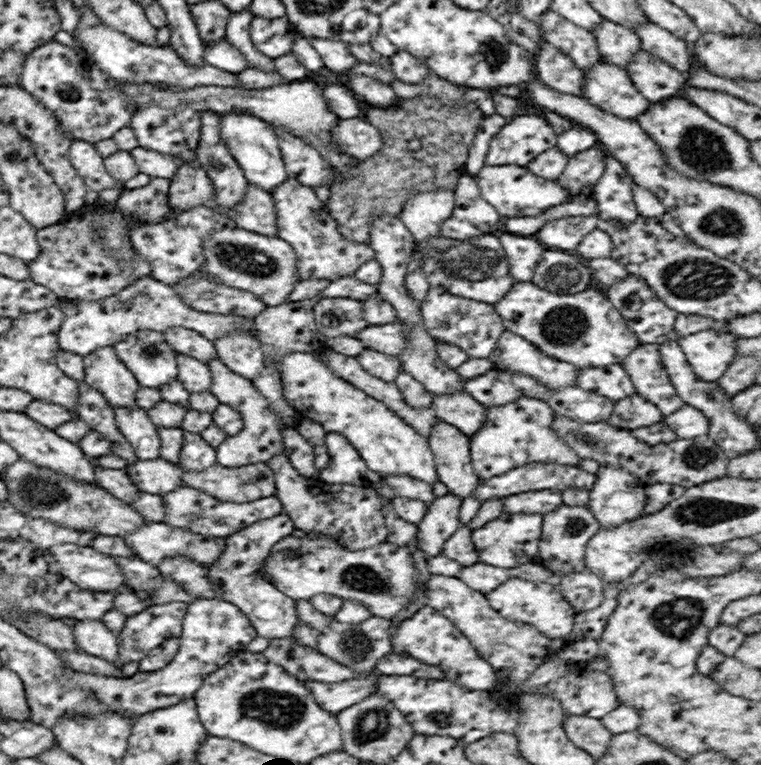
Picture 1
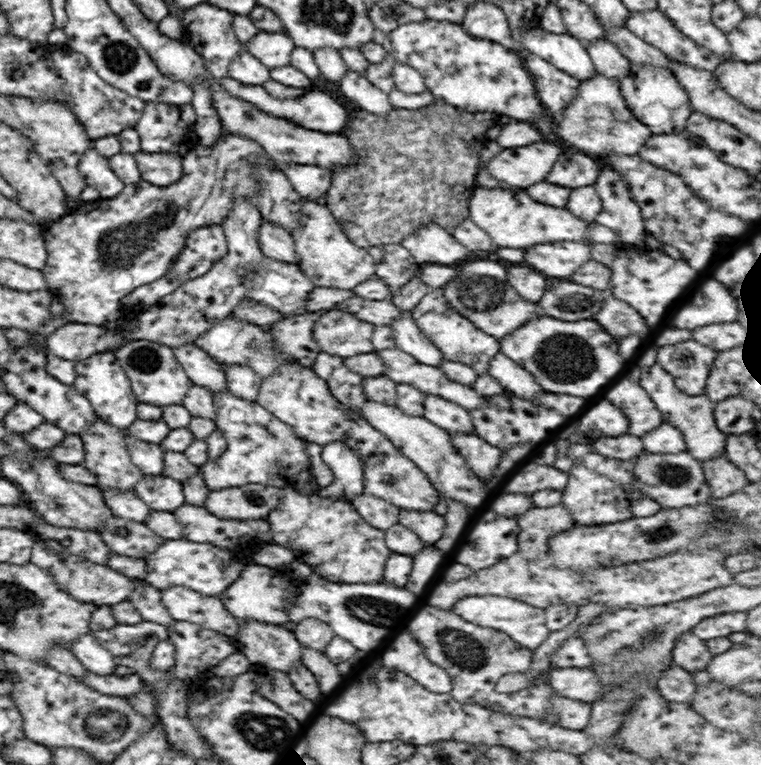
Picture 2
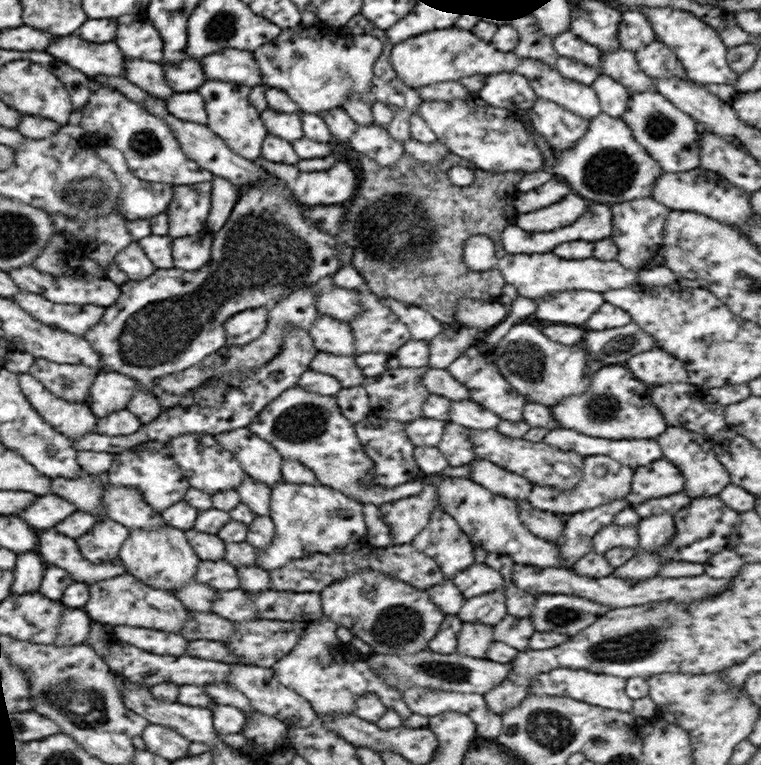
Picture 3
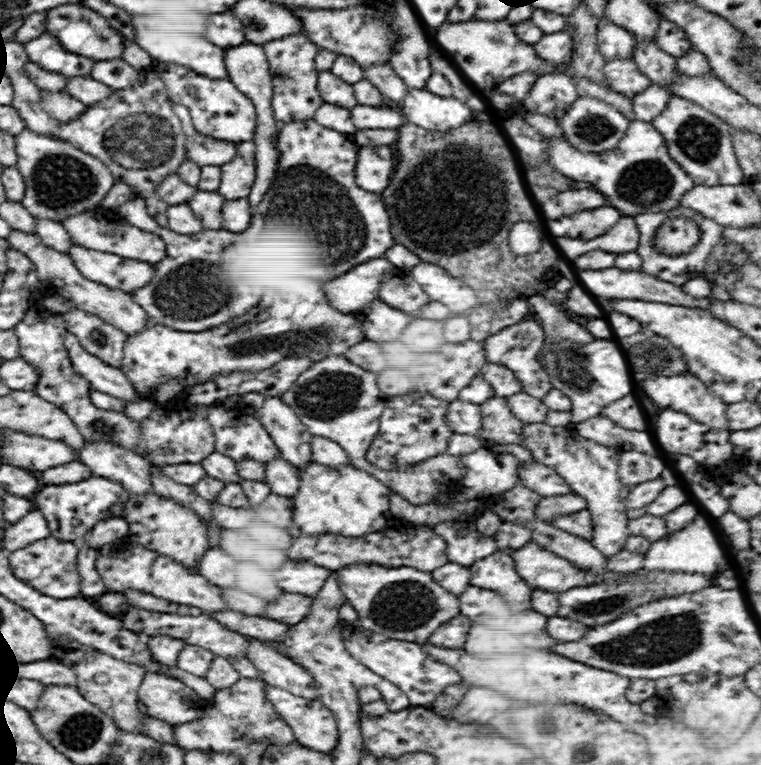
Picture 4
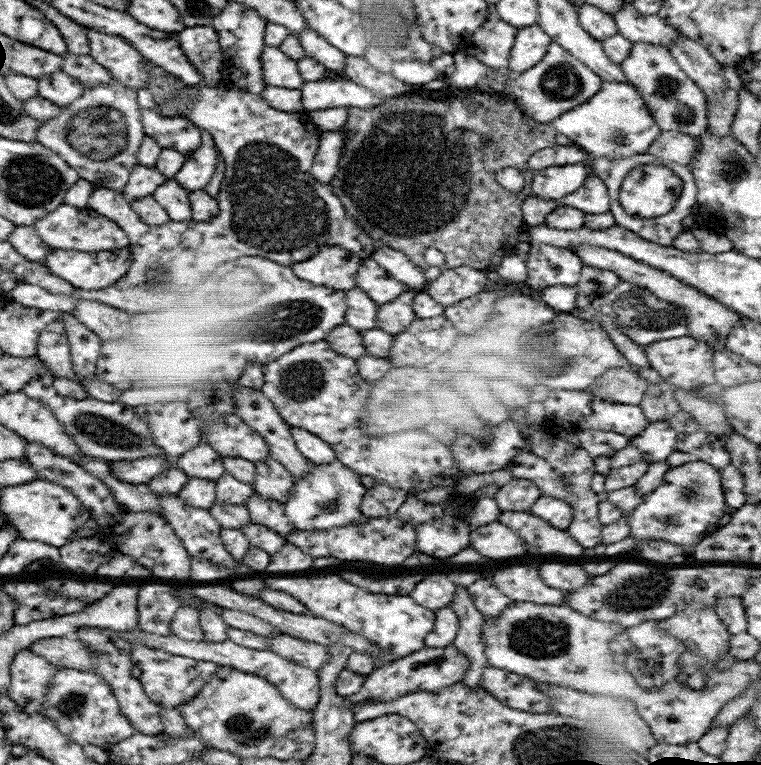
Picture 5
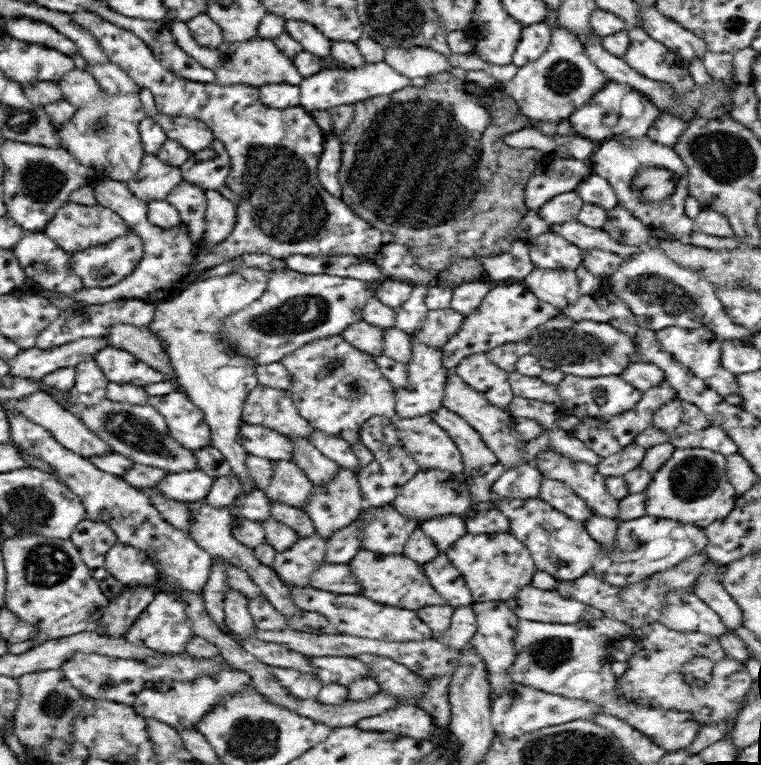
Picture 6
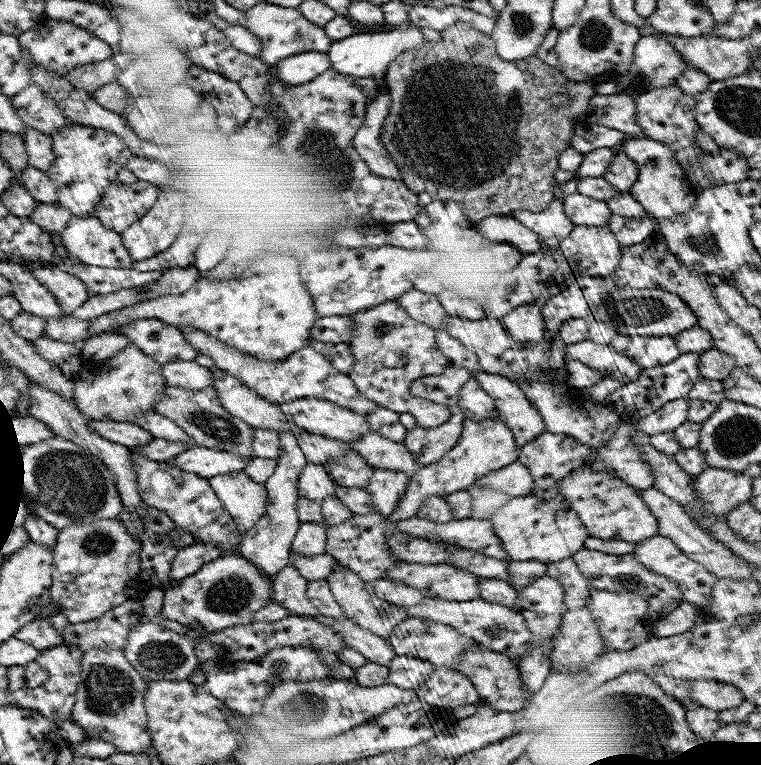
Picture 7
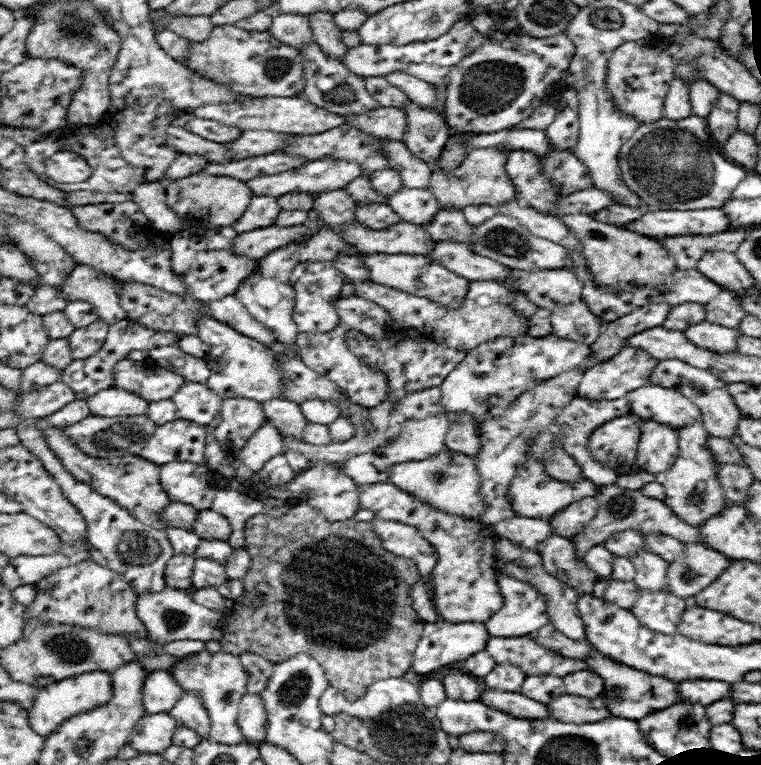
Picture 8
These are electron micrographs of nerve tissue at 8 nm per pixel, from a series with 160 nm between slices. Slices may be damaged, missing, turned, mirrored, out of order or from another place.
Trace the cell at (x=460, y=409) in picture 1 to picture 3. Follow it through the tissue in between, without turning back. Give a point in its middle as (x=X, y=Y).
(x=546, y=525)

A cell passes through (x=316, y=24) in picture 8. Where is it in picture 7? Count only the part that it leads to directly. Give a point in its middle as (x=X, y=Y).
(x=375, y=648)

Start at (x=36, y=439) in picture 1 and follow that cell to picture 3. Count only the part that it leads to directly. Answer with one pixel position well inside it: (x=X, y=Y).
(x=127, y=601)

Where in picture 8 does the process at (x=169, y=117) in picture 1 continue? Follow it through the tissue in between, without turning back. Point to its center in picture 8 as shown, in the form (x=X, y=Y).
(x=527, y=533)

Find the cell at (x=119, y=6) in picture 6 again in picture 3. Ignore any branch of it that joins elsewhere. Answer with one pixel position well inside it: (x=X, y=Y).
(x=188, y=76)

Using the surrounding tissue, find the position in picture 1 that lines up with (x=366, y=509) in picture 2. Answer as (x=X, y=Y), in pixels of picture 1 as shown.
(x=376, y=485)

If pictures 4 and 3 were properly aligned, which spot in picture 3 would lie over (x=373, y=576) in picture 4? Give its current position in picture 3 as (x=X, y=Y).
(x=370, y=599)

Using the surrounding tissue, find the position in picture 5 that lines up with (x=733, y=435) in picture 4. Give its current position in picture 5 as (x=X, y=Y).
(x=718, y=392)

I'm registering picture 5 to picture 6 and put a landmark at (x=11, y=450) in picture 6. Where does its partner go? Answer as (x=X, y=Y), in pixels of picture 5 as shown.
(x=11, y=460)

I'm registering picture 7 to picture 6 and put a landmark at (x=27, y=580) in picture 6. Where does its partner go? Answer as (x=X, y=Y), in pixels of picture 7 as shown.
(x=71, y=554)

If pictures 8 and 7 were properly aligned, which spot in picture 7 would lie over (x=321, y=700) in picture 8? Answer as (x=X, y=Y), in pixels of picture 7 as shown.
(x=501, y=17)

